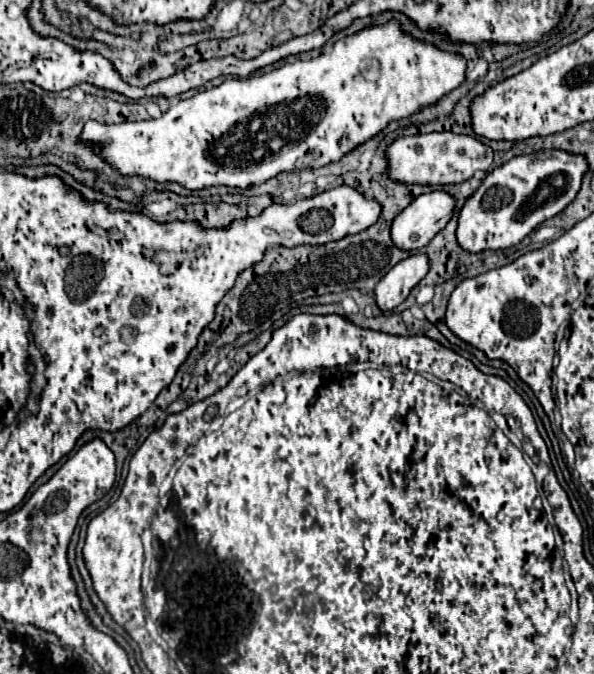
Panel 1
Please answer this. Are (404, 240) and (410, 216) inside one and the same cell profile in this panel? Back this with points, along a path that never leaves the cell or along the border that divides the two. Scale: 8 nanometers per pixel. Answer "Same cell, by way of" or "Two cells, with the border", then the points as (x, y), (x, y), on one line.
Same cell, by way of (406, 228)

